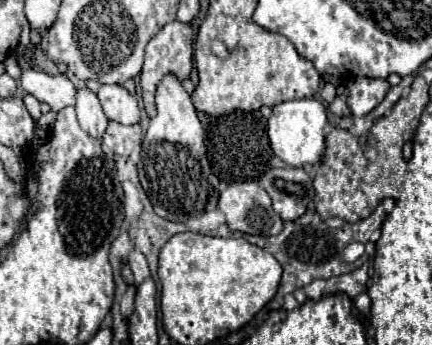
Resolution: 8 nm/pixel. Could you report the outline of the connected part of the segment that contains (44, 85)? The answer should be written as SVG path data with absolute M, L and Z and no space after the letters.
M26 69L22 73L22 89L34 95L38 101L44 101L52 107L52 111L60 111L68 105L74 105L76 89L72 81L64 75L48 75L44 71Z

